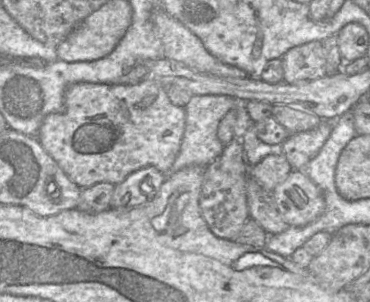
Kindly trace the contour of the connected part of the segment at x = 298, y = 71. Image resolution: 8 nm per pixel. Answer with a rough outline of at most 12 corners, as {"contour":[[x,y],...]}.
{"contour":[[319,41],[291,48],[281,60],[286,83],[328,75]]}

